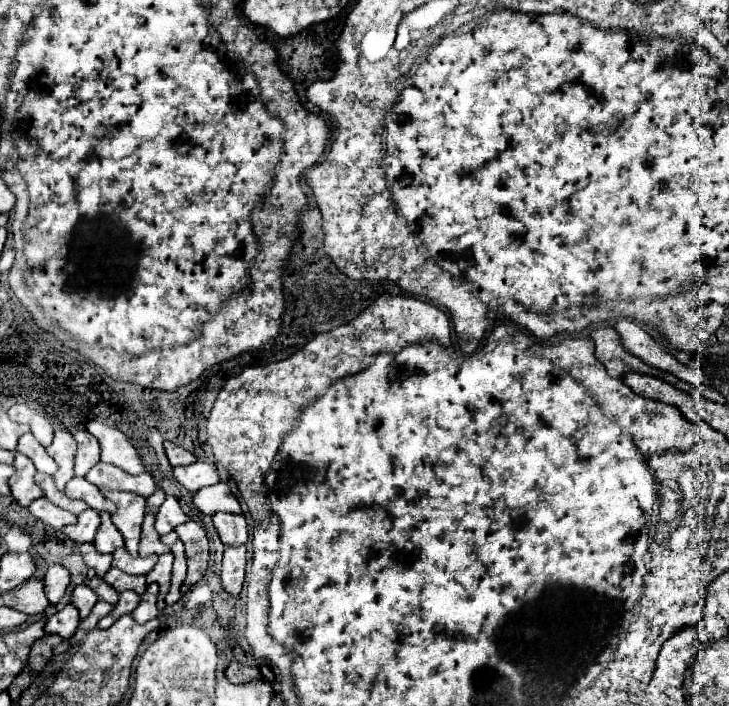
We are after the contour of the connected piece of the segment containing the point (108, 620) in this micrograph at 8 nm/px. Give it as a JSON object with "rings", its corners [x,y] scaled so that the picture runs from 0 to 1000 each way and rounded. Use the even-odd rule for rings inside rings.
{"rings":[[[170,837],[170,840],[165,840],[165,848],[162,848],[162,854],[156,857],[156,865],[154,865],[151,871],[145,871],[143,877],[137,877],[134,888],[137,888],[137,891],[148,891],[159,877],[165,877],[167,871],[181,868],[181,865],[189,860],[189,854],[192,854],[192,843],[189,843],[189,840],[184,840],[184,837]]]}

